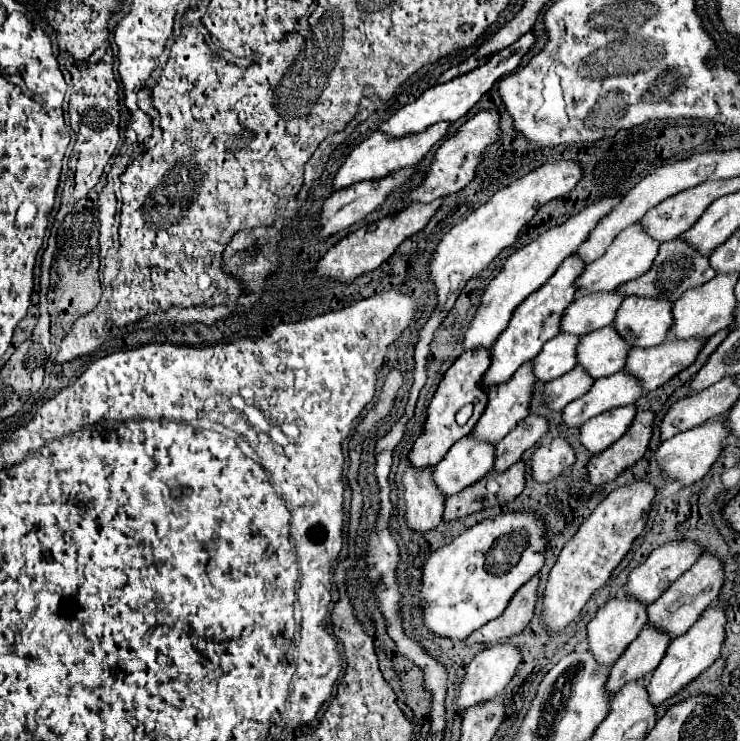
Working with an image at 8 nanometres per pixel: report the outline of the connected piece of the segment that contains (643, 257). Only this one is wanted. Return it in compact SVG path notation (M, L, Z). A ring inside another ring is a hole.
M638 221L638 223L630 225L630 227L626 227L614 239L614 243L608 247L608 251L600 259L588 263L588 267L584 269L584 273L578 279L578 289L580 289L580 293L582 291L584 293L612 291L612 289L620 287L622 283L632 281L634 277L640 277L644 271L648 271L652 261L654 261L654 257L656 257L656 253L658 253L658 241L654 237L650 237L646 233L646 229L642 227L642 223Z

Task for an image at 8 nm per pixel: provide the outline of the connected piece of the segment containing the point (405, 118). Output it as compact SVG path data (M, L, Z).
M532 31L526 33L526 35L522 35L514 45L510 45L508 49L502 49L500 53L492 55L478 69L472 69L470 73L464 73L462 77L456 77L456 79L452 79L448 83L442 83L442 85L436 85L436 87L426 89L414 103L402 107L386 123L382 123L380 129L384 133L388 133L388 135L402 137L402 135L410 135L410 133L420 133L420 131L424 131L426 127L430 127L430 125L434 125L438 121L456 121L456 119L464 117L482 99L482 95L486 95L492 89L492 85L498 79L502 79L504 75L512 73L520 65L522 57L534 47L534 43L536 43L536 35Z

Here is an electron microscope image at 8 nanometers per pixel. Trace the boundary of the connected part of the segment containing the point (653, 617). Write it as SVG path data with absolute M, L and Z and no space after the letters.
M704 553L682 577L678 577L672 587L662 593L660 599L656 599L650 607L648 607L648 621L654 627L664 629L666 633L670 633L670 637L678 637L682 633L686 633L690 629L690 625L694 621L698 621L698 617L702 615L702 611L718 599L718 593L722 591L724 585L724 563L720 557L716 557L714 553Z

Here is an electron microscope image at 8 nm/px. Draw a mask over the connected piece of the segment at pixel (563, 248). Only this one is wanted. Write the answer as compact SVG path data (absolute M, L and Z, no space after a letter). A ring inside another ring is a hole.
M614 195L614 197L604 197L594 201L592 205L584 207L578 215L570 217L566 223L552 227L548 231L544 231L538 239L534 239L532 243L528 243L526 247L522 247L520 251L512 253L508 257L508 261L504 263L502 271L490 281L490 285L486 287L484 295L482 295L482 305L476 311L476 317L472 321L472 325L468 327L466 335L464 335L464 347L466 349L476 349L476 347L492 347L494 341L498 339L498 335L506 329L512 311L536 289L540 289L552 275L554 271L560 267L560 263L570 257L572 253L578 251L578 247L590 237L590 233L594 231L594 227L600 223L602 217L606 217L618 203L622 201L622 195Z

